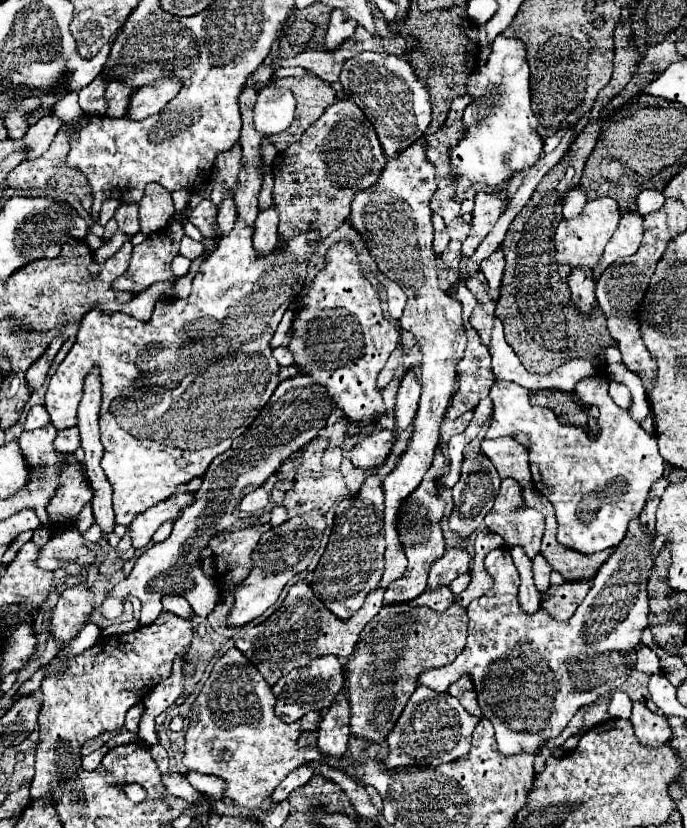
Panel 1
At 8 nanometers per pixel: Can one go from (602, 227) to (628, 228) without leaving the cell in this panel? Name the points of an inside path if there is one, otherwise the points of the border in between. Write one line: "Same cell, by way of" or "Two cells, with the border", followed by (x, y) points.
Two cells, with the border (591, 272), (597, 268), (598, 263), (601, 261), (606, 245), (615, 233), (622, 215)

